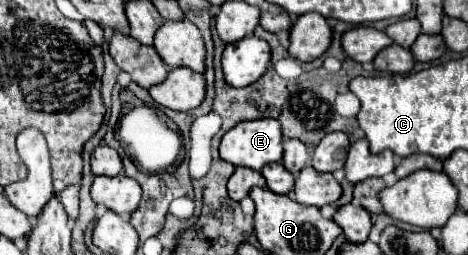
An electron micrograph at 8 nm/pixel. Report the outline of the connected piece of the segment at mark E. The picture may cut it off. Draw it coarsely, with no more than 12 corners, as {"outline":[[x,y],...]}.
{"outline":[[274,118],[240,122],[220,158],[252,170],[282,160]]}

